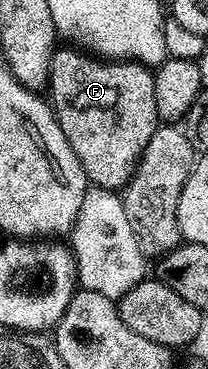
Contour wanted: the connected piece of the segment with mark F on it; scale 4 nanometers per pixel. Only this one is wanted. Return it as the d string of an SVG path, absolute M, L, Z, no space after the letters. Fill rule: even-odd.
M54 49L49 60L47 94L51 99L53 113L57 115L59 128L63 128L63 136L67 136L67 144L71 144L75 156L79 156L79 164L83 164L86 179L94 187L117 192L130 179L138 158L152 134L158 130L159 119L155 104L154 71L132 60L105 61L109 62L100 62L99 59L92 58L89 54L80 54L77 50Z

